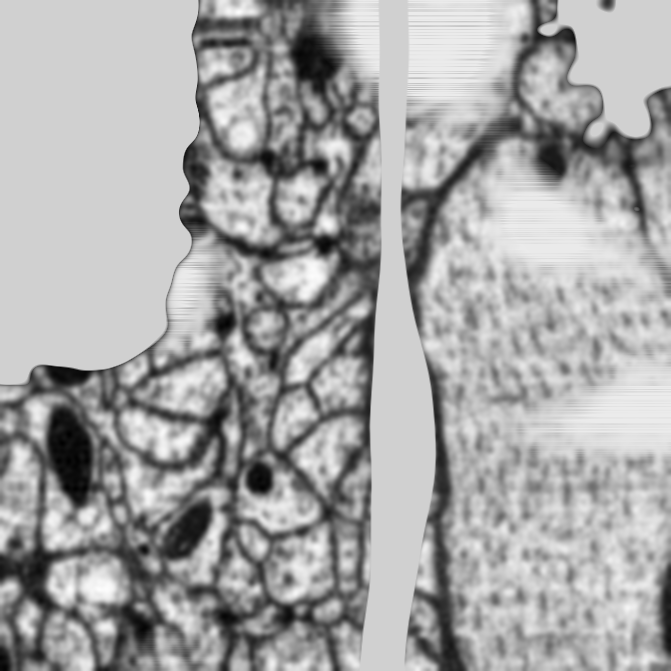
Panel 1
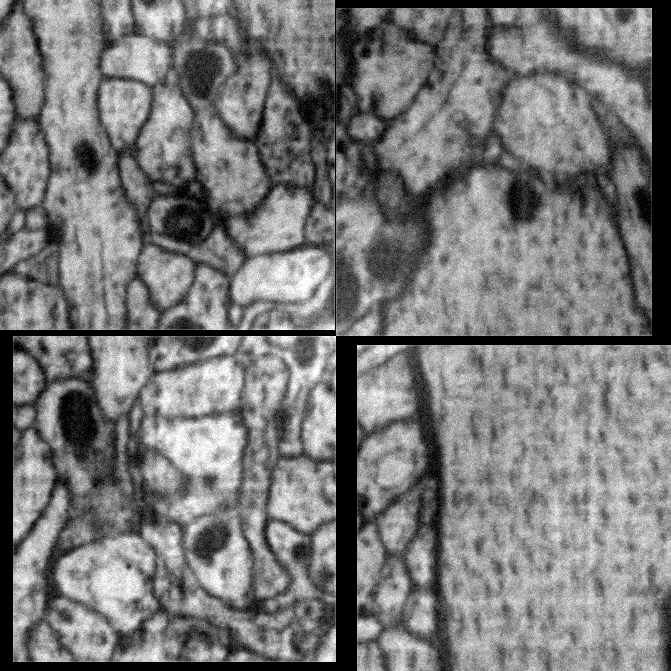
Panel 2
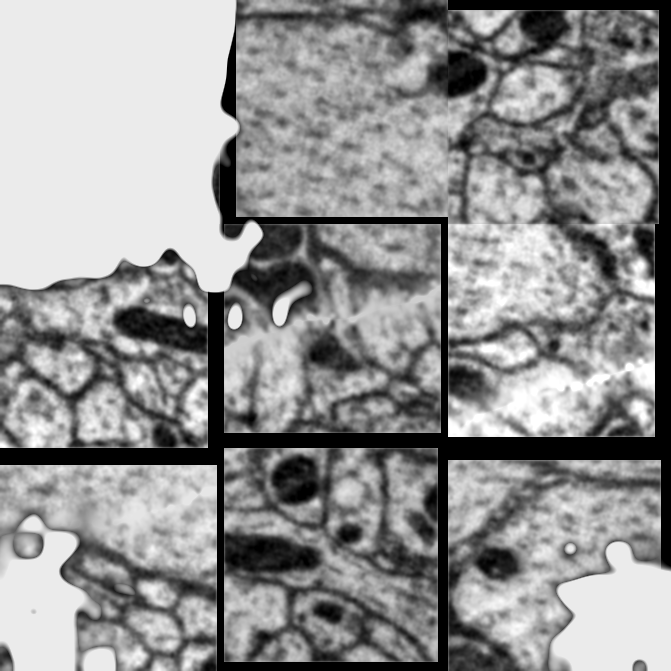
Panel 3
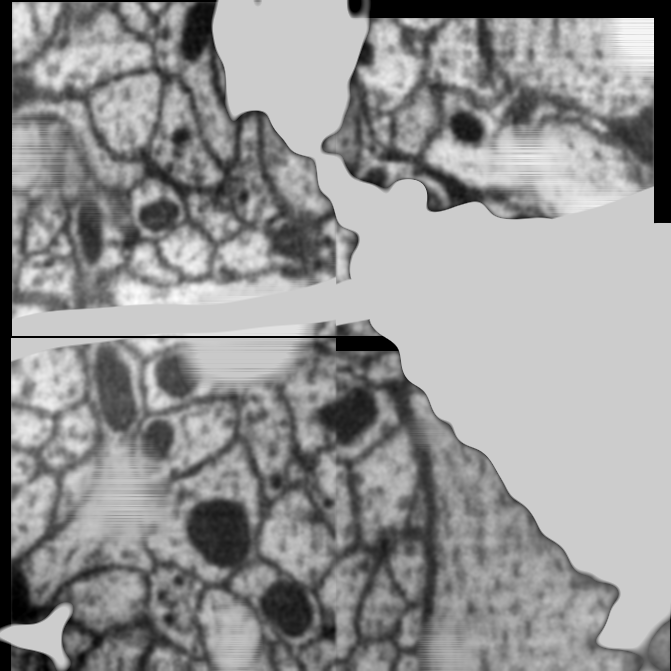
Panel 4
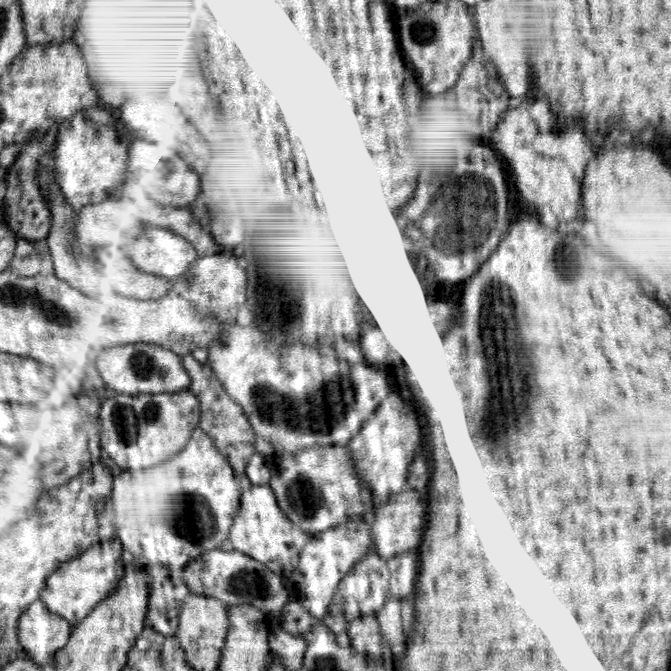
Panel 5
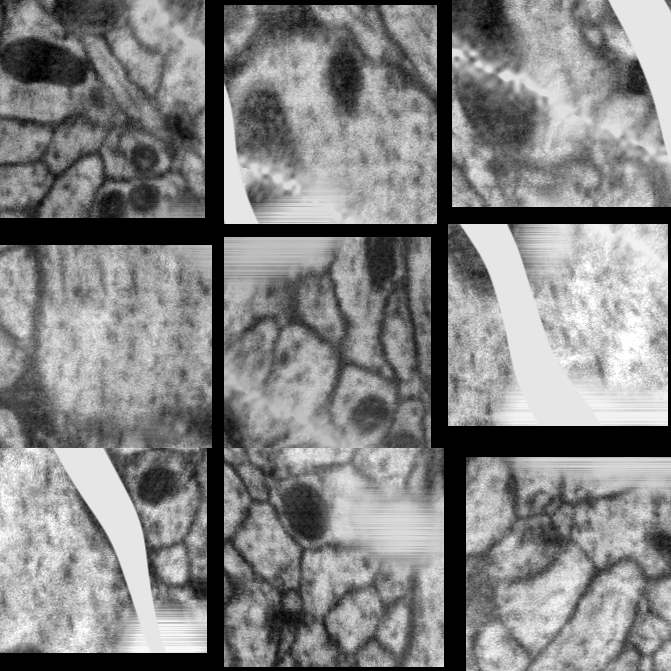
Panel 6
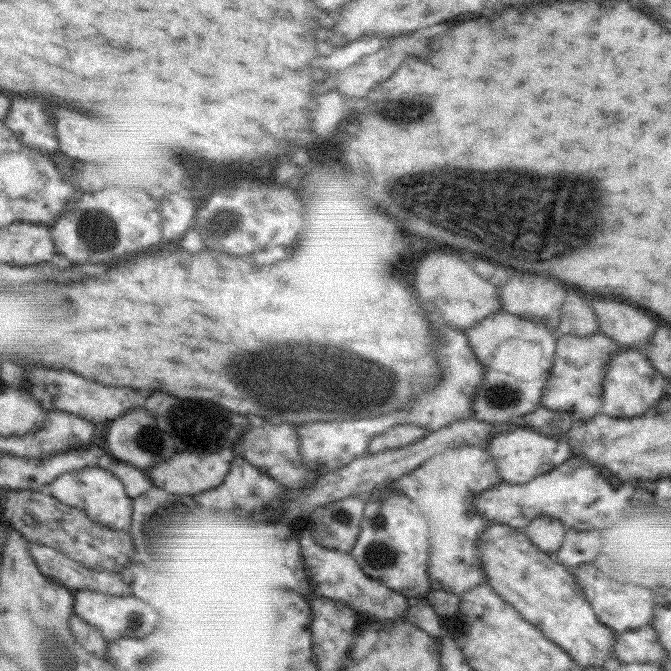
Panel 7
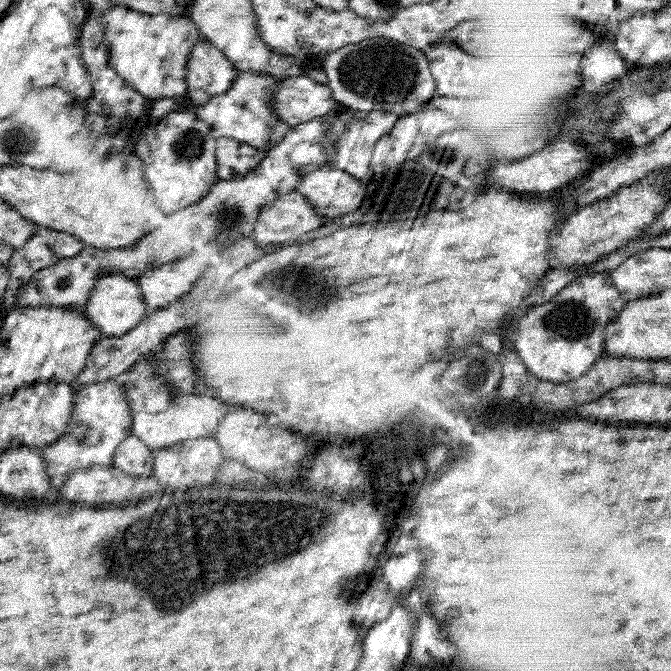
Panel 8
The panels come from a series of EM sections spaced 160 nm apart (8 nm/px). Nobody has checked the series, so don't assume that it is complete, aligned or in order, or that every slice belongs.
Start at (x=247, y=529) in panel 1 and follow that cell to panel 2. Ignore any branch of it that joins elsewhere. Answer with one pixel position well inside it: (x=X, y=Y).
(x=293, y=548)

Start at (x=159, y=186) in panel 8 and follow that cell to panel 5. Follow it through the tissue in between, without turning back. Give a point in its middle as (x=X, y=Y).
(x=133, y=432)

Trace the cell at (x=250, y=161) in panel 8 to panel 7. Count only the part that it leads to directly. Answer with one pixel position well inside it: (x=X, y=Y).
(x=337, y=525)

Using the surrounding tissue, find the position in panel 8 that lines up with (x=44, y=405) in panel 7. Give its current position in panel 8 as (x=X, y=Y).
(x=562, y=142)

